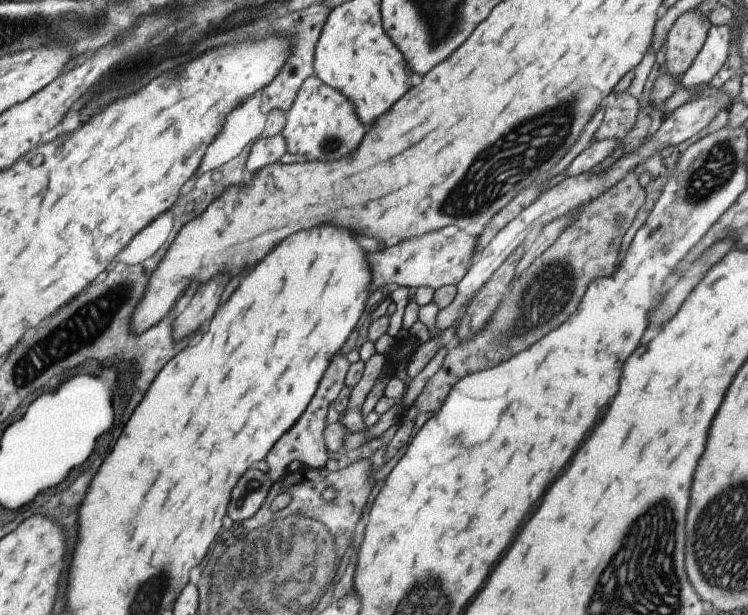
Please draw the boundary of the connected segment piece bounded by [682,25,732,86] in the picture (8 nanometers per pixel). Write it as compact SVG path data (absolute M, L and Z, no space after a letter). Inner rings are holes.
M711 25L703 49L682 76L682 84L696 86L710 82L728 58L731 38L728 25Z

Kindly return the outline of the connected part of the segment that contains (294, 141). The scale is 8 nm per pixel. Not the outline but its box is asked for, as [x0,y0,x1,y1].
[280,74,366,160]

